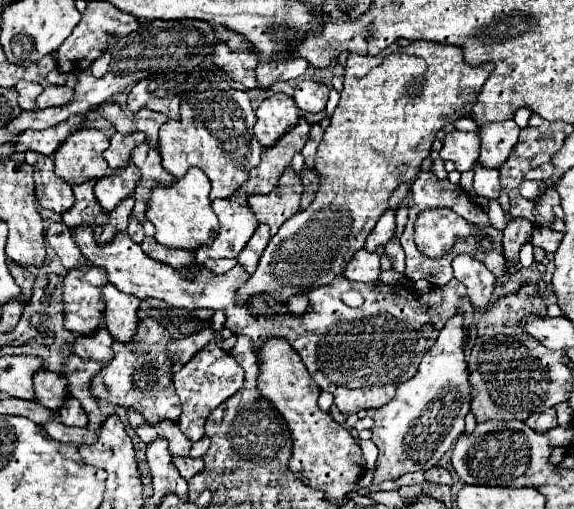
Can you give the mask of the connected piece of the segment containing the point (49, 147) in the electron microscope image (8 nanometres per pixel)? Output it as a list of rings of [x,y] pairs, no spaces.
[[[70,116],[66,122],[50,126],[46,130],[28,130],[18,136],[16,152],[38,152],[44,156],[52,156],[60,144],[78,128],[86,124],[86,116]]]

